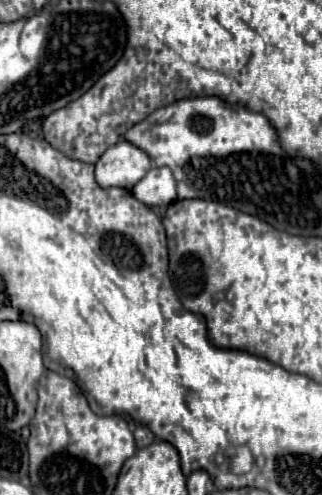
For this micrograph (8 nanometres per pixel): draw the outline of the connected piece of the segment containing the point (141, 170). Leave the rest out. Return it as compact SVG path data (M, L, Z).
M127 141L115 143L99 161L95 163L95 181L99 187L123 187L133 189L133 185L151 169L151 159L147 153L137 149Z

